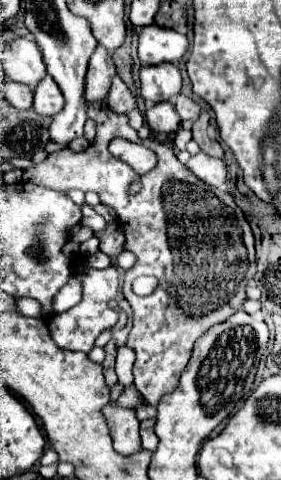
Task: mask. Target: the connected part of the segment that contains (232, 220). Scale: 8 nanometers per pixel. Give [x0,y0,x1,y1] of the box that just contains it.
[23,98,255,406]

